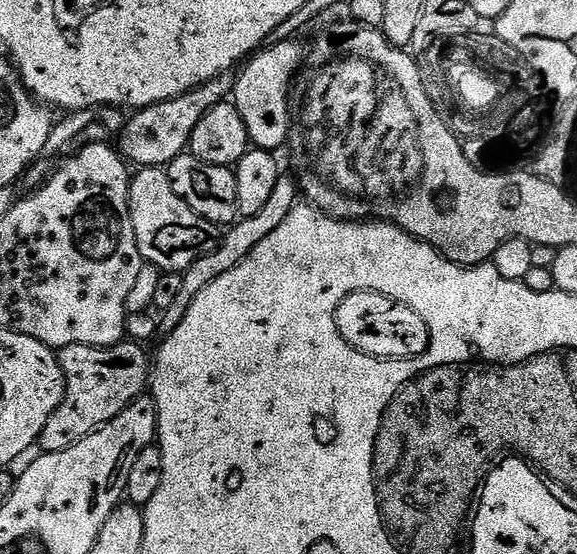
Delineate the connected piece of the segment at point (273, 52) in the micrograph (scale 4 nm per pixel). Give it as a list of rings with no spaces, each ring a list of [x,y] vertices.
[[[274,41],[253,54],[241,66],[242,74],[239,72],[234,80],[232,104],[240,111],[240,119],[244,119],[244,127],[253,148],[278,151],[281,145],[283,148],[289,142],[292,124],[290,80],[299,76],[303,65],[304,53],[302,57],[302,49],[298,43]]]

